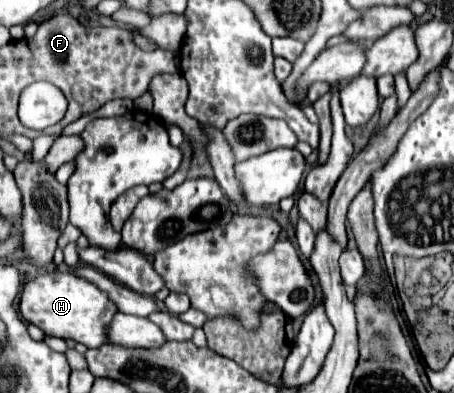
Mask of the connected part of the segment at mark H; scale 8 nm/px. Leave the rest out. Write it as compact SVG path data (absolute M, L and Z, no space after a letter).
M42 272L28 280L20 294L20 314L28 324L44 330L46 336L80 342L86 348L98 348L106 342L106 324L116 314L114 304L94 284L70 272Z

